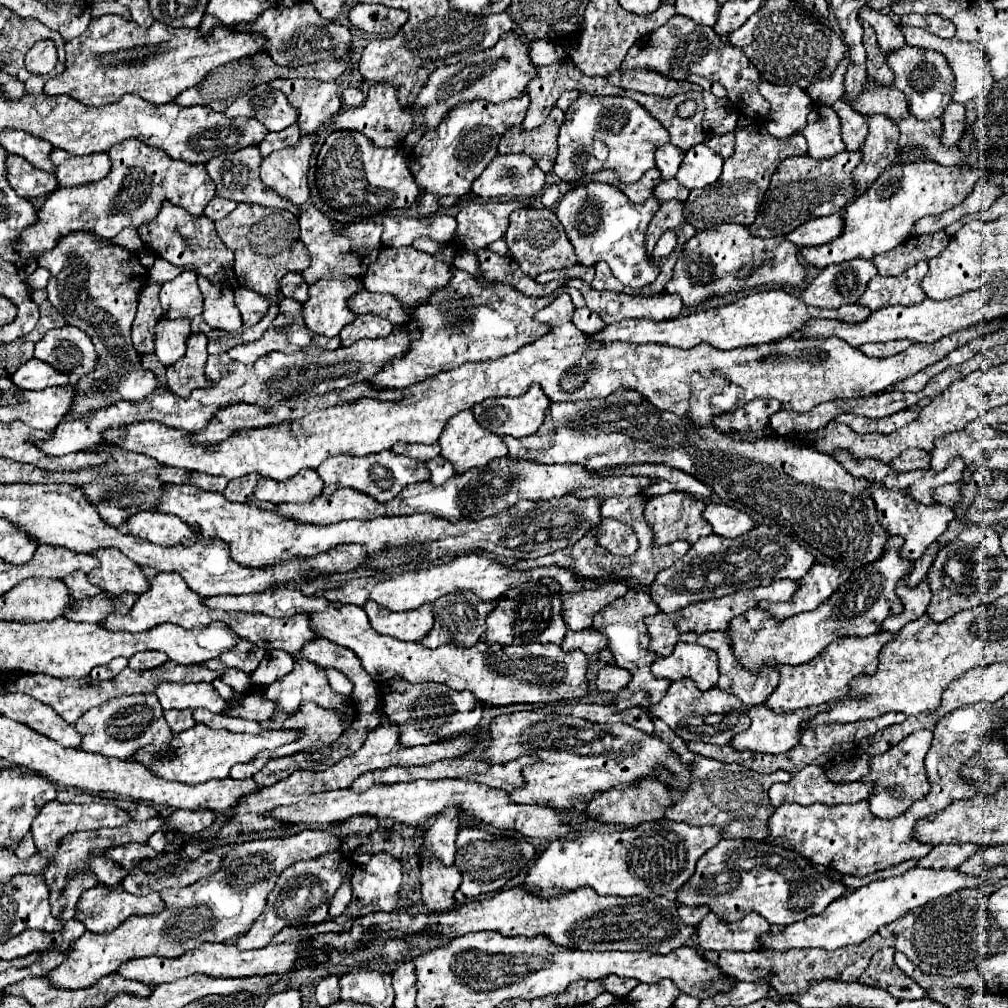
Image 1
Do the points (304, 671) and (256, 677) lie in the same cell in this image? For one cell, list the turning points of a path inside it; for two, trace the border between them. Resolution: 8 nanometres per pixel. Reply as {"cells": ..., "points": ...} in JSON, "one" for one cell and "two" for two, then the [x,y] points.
{"cells":"two","points":[[260,689],[275,683],[275,680],[283,679],[283,676],[287,676],[293,670],[297,660]]}

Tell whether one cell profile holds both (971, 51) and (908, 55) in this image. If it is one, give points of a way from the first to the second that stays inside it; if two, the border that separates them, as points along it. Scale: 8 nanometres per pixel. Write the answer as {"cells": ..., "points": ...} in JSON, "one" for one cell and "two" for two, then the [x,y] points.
{"cells":"two","points":[[906,45],[915,46],[915,48],[922,51],[932,50],[940,52],[945,56],[954,74],[952,101]]}

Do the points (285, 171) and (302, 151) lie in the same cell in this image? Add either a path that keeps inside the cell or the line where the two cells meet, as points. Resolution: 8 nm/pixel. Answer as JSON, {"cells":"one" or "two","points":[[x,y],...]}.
{"cells":"one","points":[[291,160]]}

